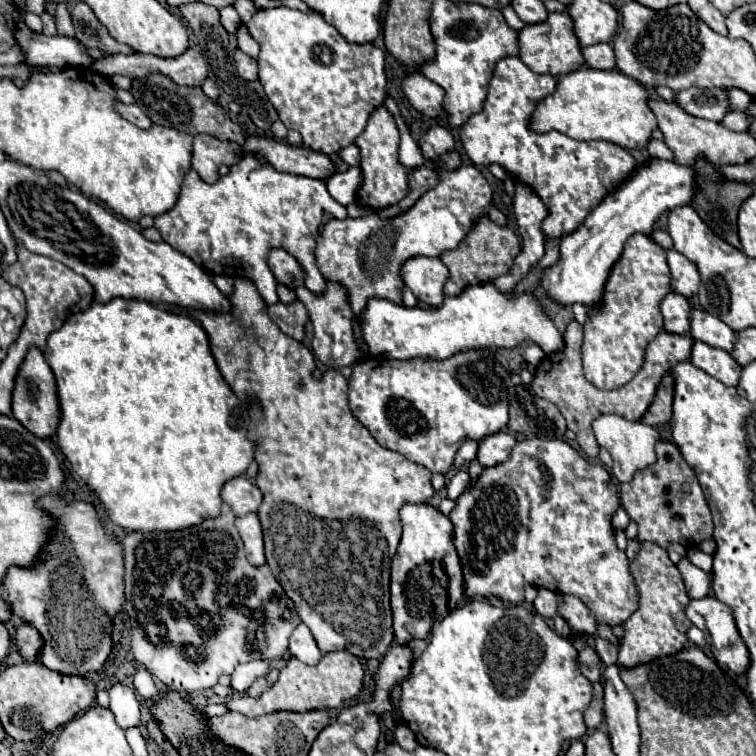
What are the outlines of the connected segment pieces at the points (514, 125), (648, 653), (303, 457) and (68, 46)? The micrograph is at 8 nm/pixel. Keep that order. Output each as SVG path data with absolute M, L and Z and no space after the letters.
M518 56L502 58L496 64L494 76L488 84L488 98L486 98L484 110L470 116L468 122L462 124L460 128L460 142L464 146L464 152L470 156L470 160L476 166L484 166L484 158L490 158L490 162L500 164L512 178L528 186L544 202L544 206L548 208L548 216L542 222L542 232L546 240L550 238L560 240L566 234L572 234L576 228L580 228L584 218L602 202L602 198L614 192L614 188L620 188L630 178L630 174L638 168L636 158L630 154L630 150L618 144L604 142L604 140L582 142L582 140L568 138L556 130L550 130L544 134L530 130L528 122L536 110L536 104L546 96L550 96L554 88L556 88L556 76L532 72Z
M642 544L640 554L630 562L630 570L632 570L632 576L636 578L636 584L638 584L638 590L640 590L640 608L624 622L626 634L620 640L620 654L618 654L618 666L624 666L624 668L634 668L634 666L646 664L646 662L650 662L654 658L670 656L674 652L680 652L682 648L689 645L686 633L692 626L685 614L686 604L690 602L690 598L686 594L682 576L680 576L678 568L676 568L676 564L668 558L668 552L662 546L658 546L658 544Z
M238 280L234 282L234 294L230 296L232 302L232 312L228 314L206 314L206 312L196 312L196 310L186 310L186 308L174 308L176 312L186 312L192 318L196 318L202 328L208 332L210 338L210 346L212 346L212 354L218 362L218 368L222 372L222 376L226 378L226 382L230 384L230 388L236 392L238 398L246 400L256 396L260 402L260 408L252 410L252 426L250 426L250 440L254 440L258 444L256 450L256 462L260 466L258 476L256 476L256 486L260 488L264 500L258 508L258 518L262 522L262 530L264 530L264 544L266 544L266 564L268 568L274 572L274 578L282 584L282 588L286 590L288 598L296 604L296 612L300 616L300 620L310 628L318 648L322 652L332 652L332 650L348 650L358 658L366 658L366 660L380 660L386 650L390 648L392 640L394 640L394 628L392 628L392 610L390 610L390 562L392 556L396 554L398 542L400 542L400 516L398 510L410 502L410 504L424 504L434 496L434 488L430 484L430 470L426 470L420 464L414 464L410 460L406 460L402 454L392 452L388 448L382 448L372 436L370 432L358 422L358 418L350 412L350 404L348 404L348 380L336 372L336 370L326 370L324 376L320 380L312 378L312 370L316 368L312 352L302 344L296 342L294 338L286 336L284 332L280 332L280 328L270 320L268 316L268 308L264 304L264 300L260 298L254 282L250 280Z
M18 22L14 30L14 38L24 54L24 64L28 66L58 66L64 70L64 68L88 68L92 64L92 58L88 58L84 52L84 44L78 42L76 38L66 38L66 36L48 38L44 34L32 32L30 28L26 28L24 22Z

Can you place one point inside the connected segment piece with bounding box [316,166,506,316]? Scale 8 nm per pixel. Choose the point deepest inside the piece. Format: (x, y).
(364, 254)

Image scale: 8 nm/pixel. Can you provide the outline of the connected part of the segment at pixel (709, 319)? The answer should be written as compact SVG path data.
M692 310L692 318L690 318L690 334L694 340L706 342L712 348L720 348L726 352L734 350L736 344L736 332L724 324L722 320L718 320L716 316L704 312L704 310Z

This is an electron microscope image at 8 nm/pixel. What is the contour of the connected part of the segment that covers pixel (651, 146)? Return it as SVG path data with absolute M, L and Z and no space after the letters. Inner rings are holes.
M650 140L648 142L648 152L652 158L662 158L662 160L672 160L674 154L672 150L666 146L664 140Z

